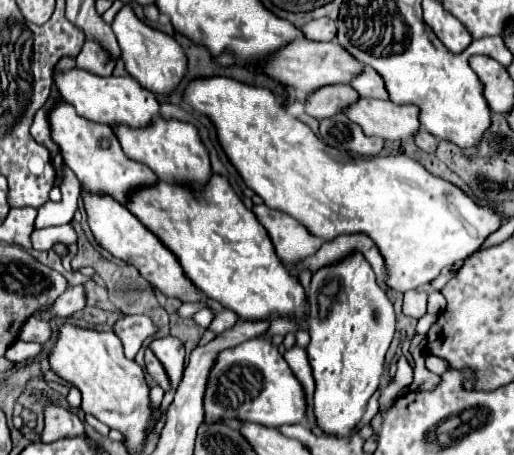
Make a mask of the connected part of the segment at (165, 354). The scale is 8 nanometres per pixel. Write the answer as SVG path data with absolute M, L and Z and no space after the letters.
M164 336L164 338L154 338L148 348L152 348L152 352L164 364L164 368L166 368L166 372L170 376L170 382L172 382L172 392L164 394L164 400L160 404L160 408L162 408L162 412L166 416L166 408L172 402L174 390L176 390L180 378L182 378L182 370L184 370L184 346L182 346L182 342L176 336Z

